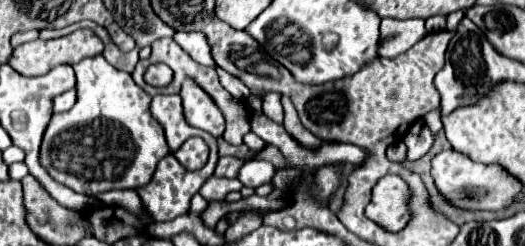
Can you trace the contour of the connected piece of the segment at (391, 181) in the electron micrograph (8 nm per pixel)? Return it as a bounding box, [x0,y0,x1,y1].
[367,176,409,230]

